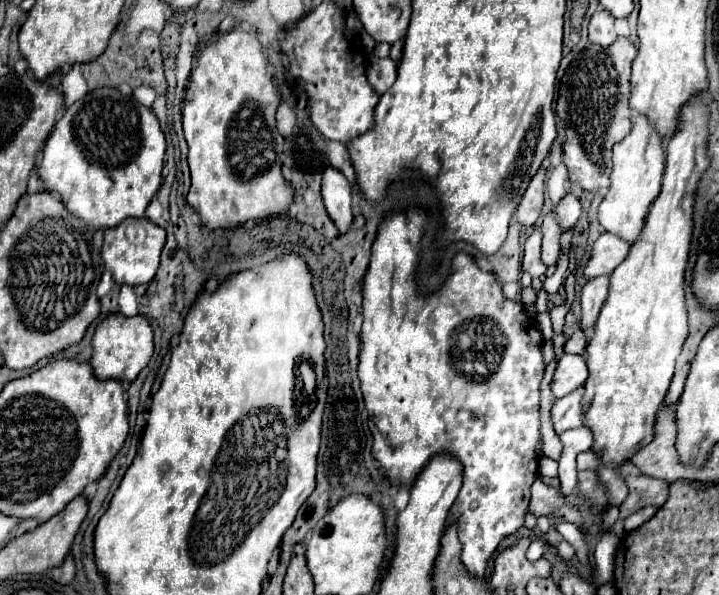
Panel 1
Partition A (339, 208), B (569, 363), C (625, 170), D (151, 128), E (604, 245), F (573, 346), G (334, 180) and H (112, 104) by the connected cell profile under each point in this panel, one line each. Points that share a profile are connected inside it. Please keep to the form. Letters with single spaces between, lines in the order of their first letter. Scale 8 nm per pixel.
A G
B
C
D H
E
F

